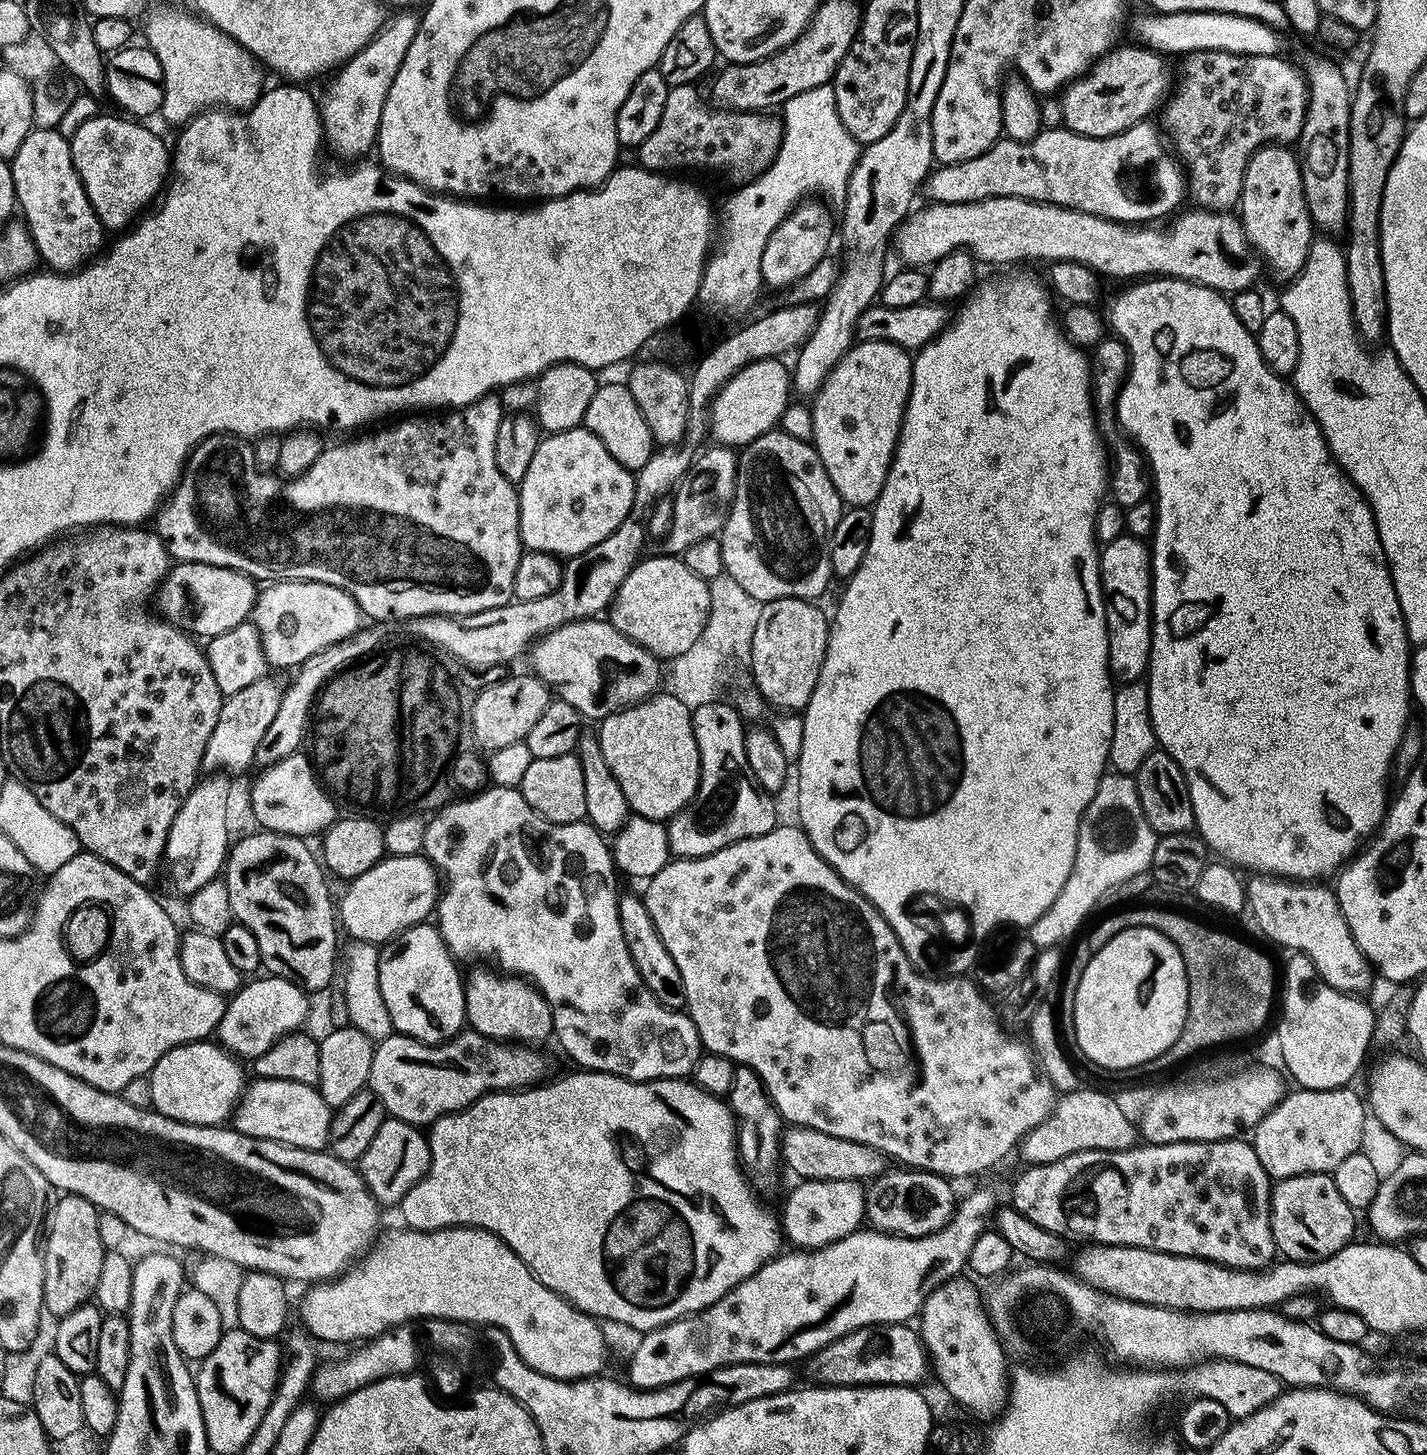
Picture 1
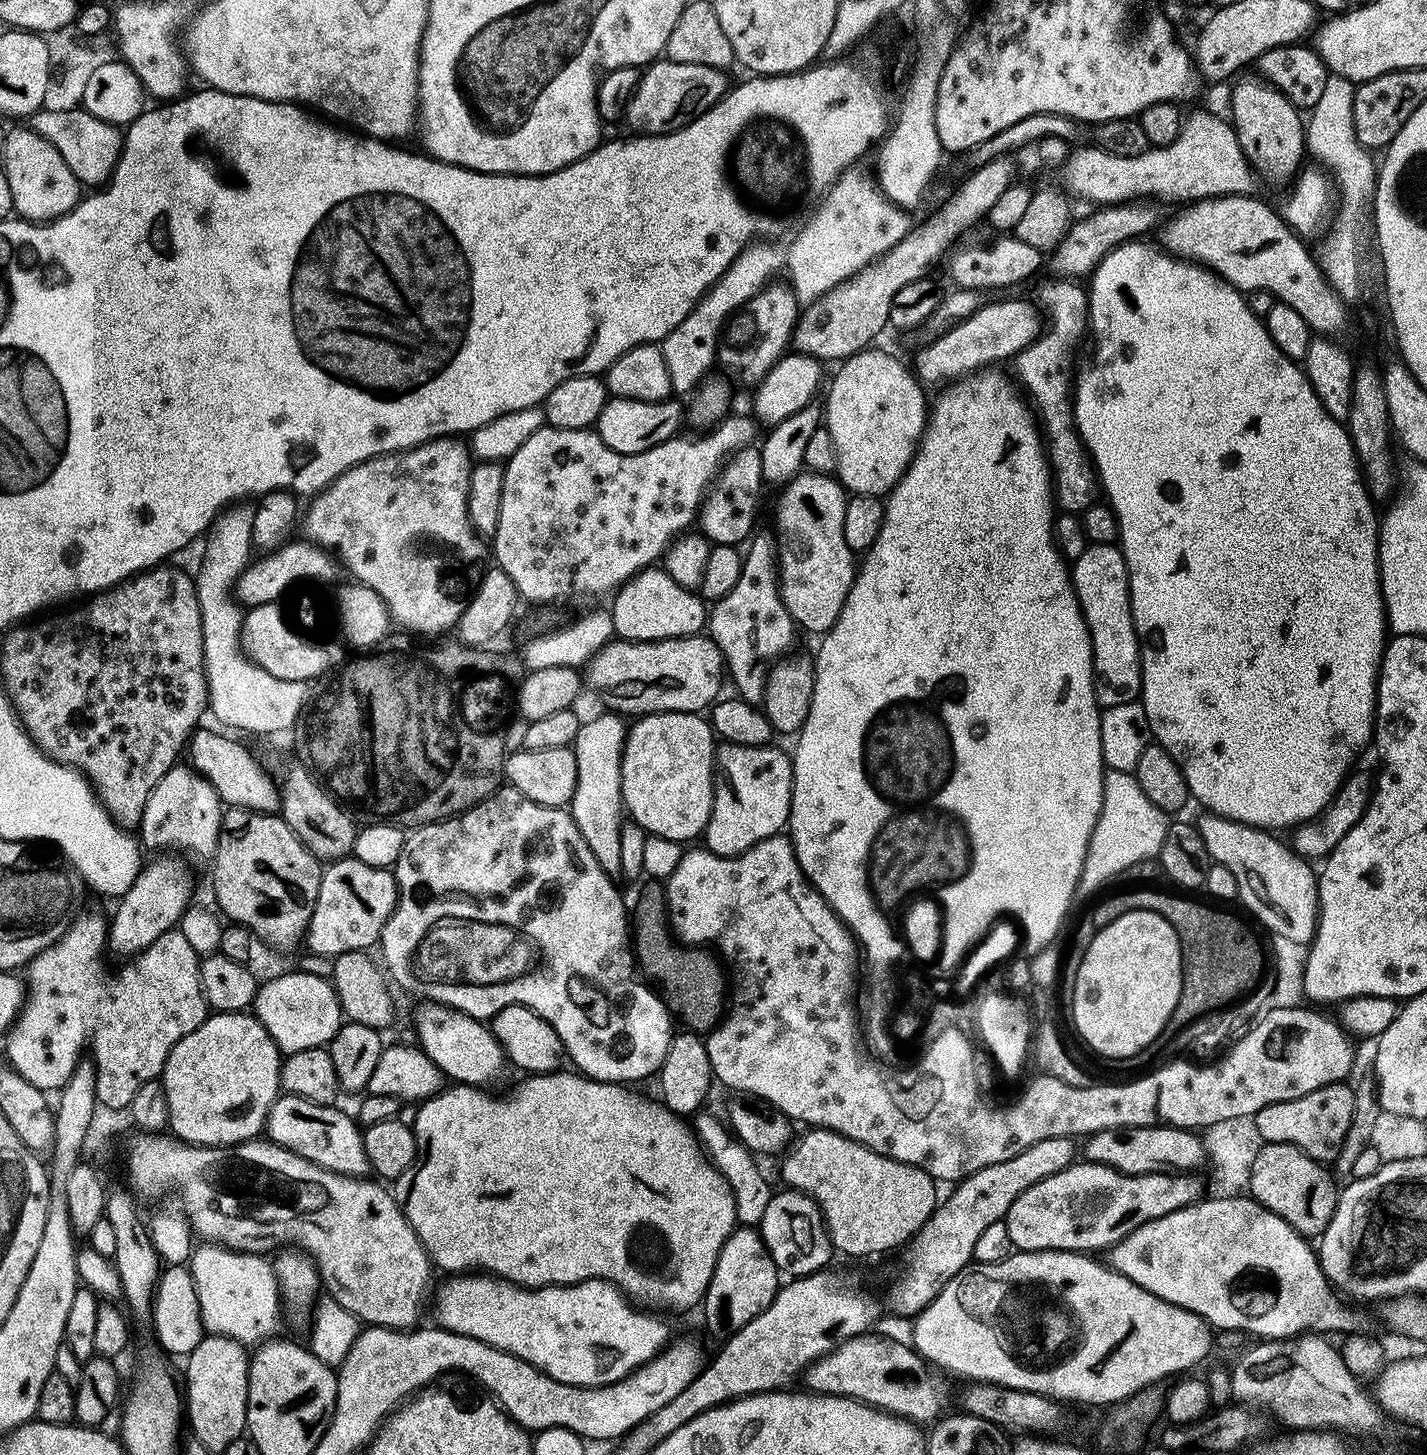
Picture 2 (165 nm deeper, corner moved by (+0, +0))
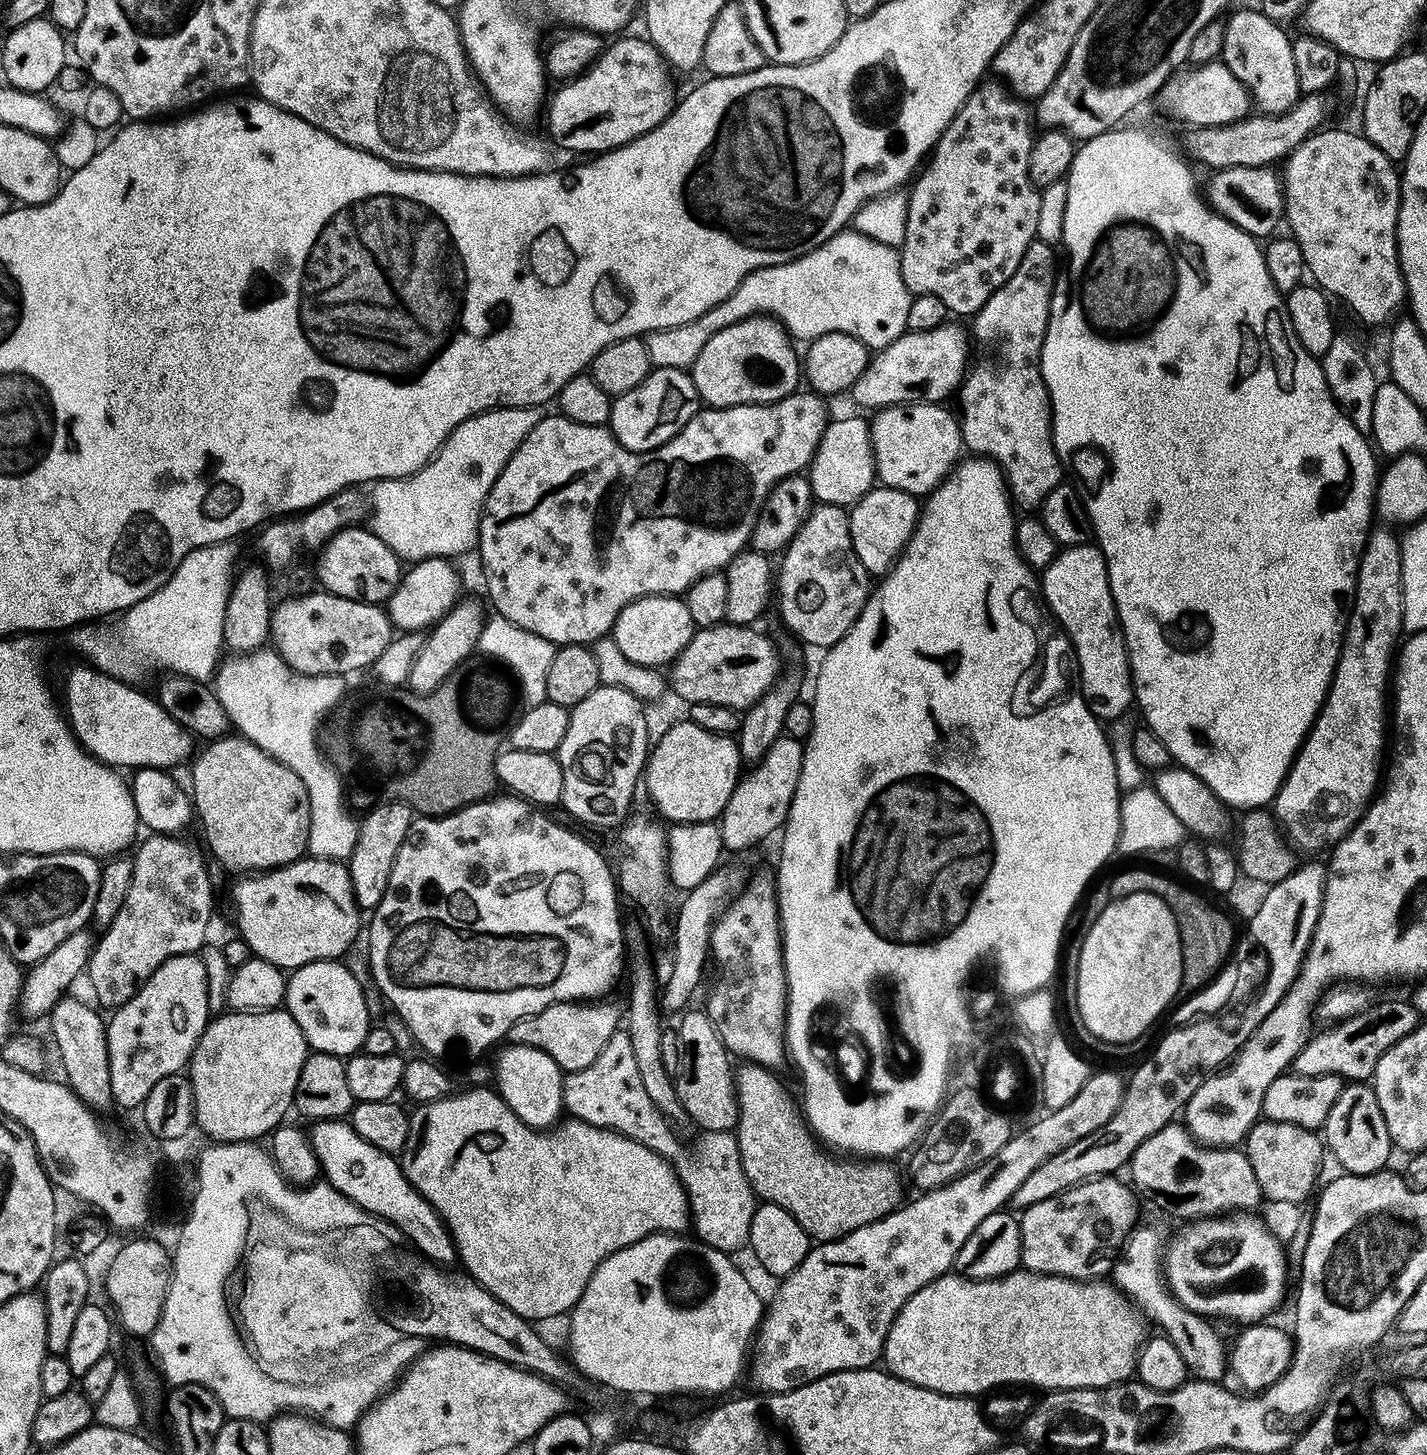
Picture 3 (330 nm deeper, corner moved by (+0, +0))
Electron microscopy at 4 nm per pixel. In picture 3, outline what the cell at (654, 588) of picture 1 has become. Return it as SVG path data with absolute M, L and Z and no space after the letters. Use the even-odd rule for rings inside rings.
M643 596L621 610L610 636L630 662L659 669L671 665L698 630L691 612L680 596Z

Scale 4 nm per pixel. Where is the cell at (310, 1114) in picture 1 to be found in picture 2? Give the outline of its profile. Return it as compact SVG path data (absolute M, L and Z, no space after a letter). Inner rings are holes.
M281 1094L268 1112L267 1139L273 1145L280 1144L281 1149L292 1151L315 1167L324 1168L328 1174L337 1172L340 1176L352 1176L351 1178L367 1177L370 1169L361 1129L353 1117L352 1121L346 1113L339 1112L338 1109L336 1106L315 1104L306 1098Z

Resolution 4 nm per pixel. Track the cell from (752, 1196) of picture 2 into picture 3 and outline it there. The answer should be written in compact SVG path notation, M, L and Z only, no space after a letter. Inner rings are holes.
M618 1030L608 1040L606 1046L600 1051L598 1058L590 1066L582 1070L567 1073L563 1082L564 1108L575 1119L582 1120L599 1128L609 1128L620 1132L632 1141L646 1146L663 1156L672 1164L677 1176L684 1186L689 1199L689 1211L692 1228L695 1235L710 1247L728 1255L736 1254L736 1251L749 1245L750 1223L758 1207L758 1197L745 1176L745 1170L741 1162L741 1151L738 1150L737 1140L731 1131L707 1132L701 1135L701 1139L691 1150L686 1160L686 1150L683 1144L672 1132L671 1123L656 1107L653 1106L650 1094L643 1085L642 1074L639 1073L638 1062L634 1059L633 1044L627 1031Z

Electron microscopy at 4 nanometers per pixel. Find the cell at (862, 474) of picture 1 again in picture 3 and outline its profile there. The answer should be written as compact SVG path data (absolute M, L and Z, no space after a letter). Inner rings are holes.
M904 403L883 407L871 417L875 479L885 488L927 497L956 467L962 456L957 417L939 403Z

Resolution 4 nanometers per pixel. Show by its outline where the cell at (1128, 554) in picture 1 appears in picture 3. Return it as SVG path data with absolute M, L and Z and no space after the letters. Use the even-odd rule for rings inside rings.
M1095 543L1061 547L1048 568L1039 577L1042 599L1057 624L1064 629L1068 641L1072 643L1074 663L1078 669L1078 687L1088 701L1088 708L1101 722L1113 722L1125 715L1124 711L1134 704L1132 671L1128 665L1128 651L1124 641L1124 631L1120 629L1118 610L1114 606L1114 594L1110 590L1110 578L1106 558Z

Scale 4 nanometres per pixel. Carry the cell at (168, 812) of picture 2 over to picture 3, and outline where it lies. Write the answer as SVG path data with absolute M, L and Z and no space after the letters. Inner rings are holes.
M149 835L149 840L141 839L134 855L133 878L129 892L122 902L122 908L114 918L113 924L102 932L91 949L86 967L86 977L92 983L96 996L104 1004L119 1006L131 998L166 962L175 956L199 953L209 939L208 923L212 920L212 880L208 877L208 868L204 865L205 853L192 844L180 840L179 835Z

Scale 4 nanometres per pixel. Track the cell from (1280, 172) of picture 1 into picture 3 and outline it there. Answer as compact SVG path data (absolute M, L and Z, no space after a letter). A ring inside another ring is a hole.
M1244 8L1223 21L1224 41L1219 59L1228 67L1230 74L1246 86L1253 105L1263 115L1282 115L1290 111L1302 96L1298 86L1298 69L1294 67L1293 37L1287 36L1277 21L1252 8Z

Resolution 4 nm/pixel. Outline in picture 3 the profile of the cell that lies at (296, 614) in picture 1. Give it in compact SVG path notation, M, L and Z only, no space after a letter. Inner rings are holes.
M436 556L413 563L405 571L403 578L400 579L398 590L394 590L394 594L386 602L386 611L388 617L392 619L393 629L399 630L401 633L419 632L427 629L439 622L456 605L461 599L462 593L460 593L460 576L456 573L456 568L452 564L455 563L451 559Z

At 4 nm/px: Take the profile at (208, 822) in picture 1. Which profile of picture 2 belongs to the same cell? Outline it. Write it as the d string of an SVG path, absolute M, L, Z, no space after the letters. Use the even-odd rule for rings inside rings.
M160 854L157 860L152 860L141 867L138 878L134 882L134 886L130 886L130 890L126 890L124 896L119 897L116 913L110 916L108 925L108 942L107 947L112 948L118 955L124 956L120 958L131 958L136 953L146 950L156 939L162 934L173 931L179 925L180 919L190 905L192 900L192 872L183 864L181 857L176 854Z

